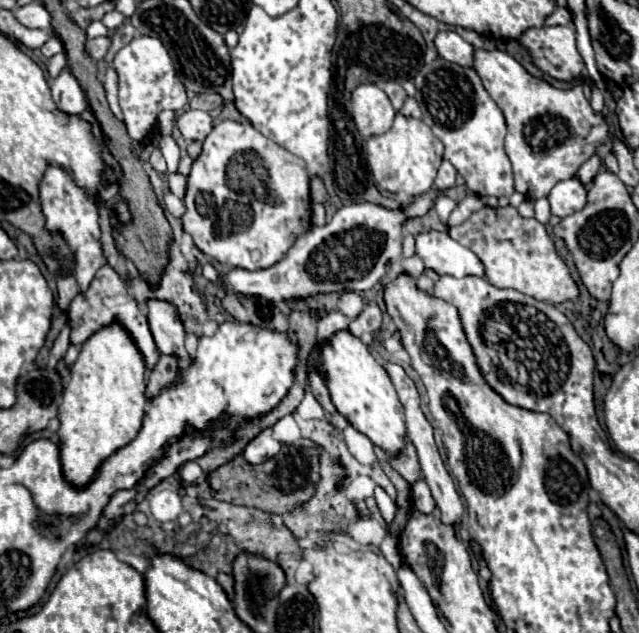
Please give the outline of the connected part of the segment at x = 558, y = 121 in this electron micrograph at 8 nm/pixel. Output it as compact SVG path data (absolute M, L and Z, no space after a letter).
M475 50L473 68L507 120L505 150L513 164L515 190L525 198L545 198L557 182L573 178L579 166L609 140L603 112L591 108L579 84L569 90L555 88L543 78L531 76L515 58L501 50Z

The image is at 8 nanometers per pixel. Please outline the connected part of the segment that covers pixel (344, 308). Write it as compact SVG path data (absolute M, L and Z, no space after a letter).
M343 292L339 296L339 302L337 302L337 308L347 316L347 318L355 318L359 316L359 312L363 310L363 298L357 294L357 292Z

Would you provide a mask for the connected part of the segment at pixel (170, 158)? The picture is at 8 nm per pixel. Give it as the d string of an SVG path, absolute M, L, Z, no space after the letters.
M163 136L159 142L159 148L163 152L163 158L167 160L167 172L177 172L179 164L179 146L171 136Z

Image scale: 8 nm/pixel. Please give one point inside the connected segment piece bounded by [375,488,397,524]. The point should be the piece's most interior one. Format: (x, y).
(388, 508)

